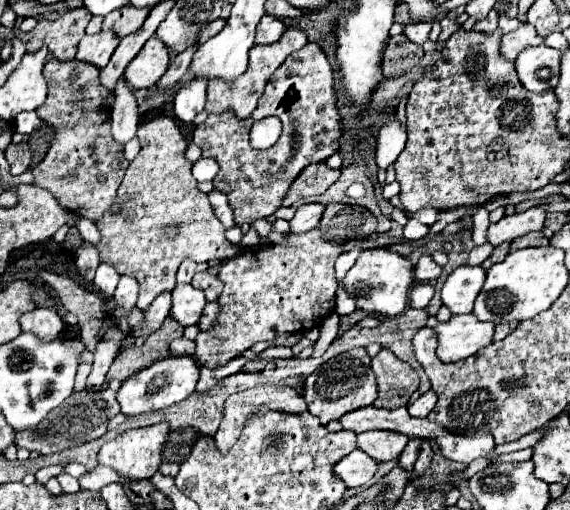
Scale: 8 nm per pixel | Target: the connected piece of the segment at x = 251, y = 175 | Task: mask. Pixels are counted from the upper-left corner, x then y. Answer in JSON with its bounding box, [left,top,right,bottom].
[193,42,343,226]

